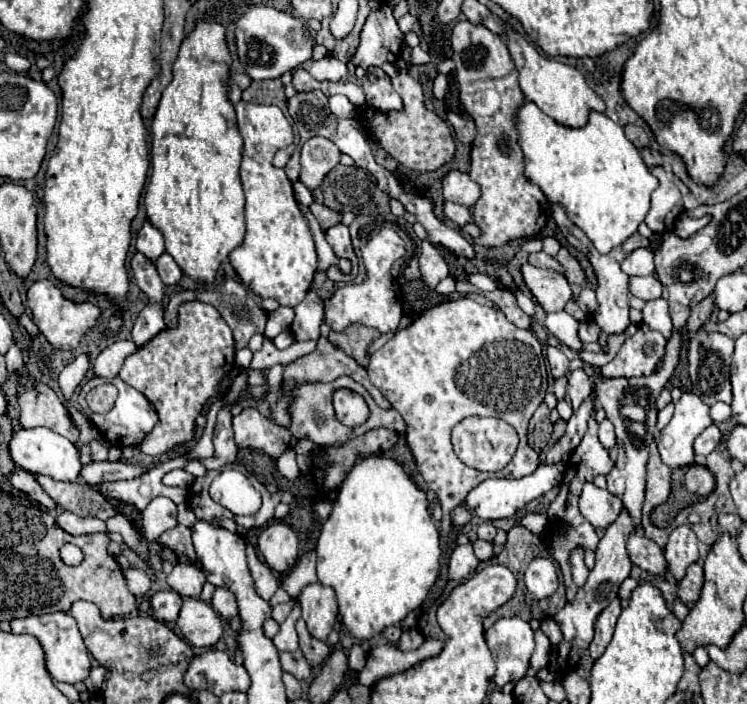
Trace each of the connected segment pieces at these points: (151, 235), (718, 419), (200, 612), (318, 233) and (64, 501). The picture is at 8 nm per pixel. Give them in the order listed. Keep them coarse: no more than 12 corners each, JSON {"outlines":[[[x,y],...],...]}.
{"outlines":[[[149,221],[137,233],[137,251],[153,263],[165,253],[163,235]],[[715,403],[711,407],[711,419],[715,425],[731,417],[727,403]],[[185,597],[177,629],[193,647],[213,647],[223,619],[209,603]],[[301,207],[315,239],[319,269],[337,263],[333,249],[325,241],[317,219],[307,207]],[[37,481],[57,505],[79,517],[107,521],[115,507],[83,481]]]}

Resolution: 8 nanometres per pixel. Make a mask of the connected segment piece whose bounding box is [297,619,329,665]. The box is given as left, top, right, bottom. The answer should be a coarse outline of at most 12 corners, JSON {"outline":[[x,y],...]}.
{"outline":[[303,619],[297,621],[299,645],[311,665],[329,655],[323,641],[309,635]]}

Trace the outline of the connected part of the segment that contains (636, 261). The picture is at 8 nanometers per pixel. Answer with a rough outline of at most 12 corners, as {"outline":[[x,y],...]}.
{"outline":[[635,249],[621,263],[623,273],[651,275],[653,251]]}

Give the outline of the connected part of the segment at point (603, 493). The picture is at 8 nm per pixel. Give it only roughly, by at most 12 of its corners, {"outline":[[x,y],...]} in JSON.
{"outline":[[585,483],[581,515],[605,531],[623,509],[607,489]]}

